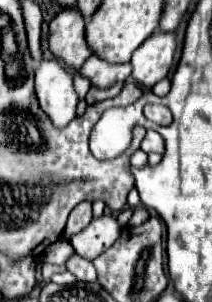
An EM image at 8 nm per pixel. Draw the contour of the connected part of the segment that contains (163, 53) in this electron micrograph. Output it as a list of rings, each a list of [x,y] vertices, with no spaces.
[[[157,30],[153,36],[149,36],[149,40],[145,40],[145,44],[141,44],[141,48],[137,48],[137,52],[133,52],[131,78],[141,84],[141,88],[151,90],[159,80],[169,74],[175,48],[175,34],[165,34]]]

